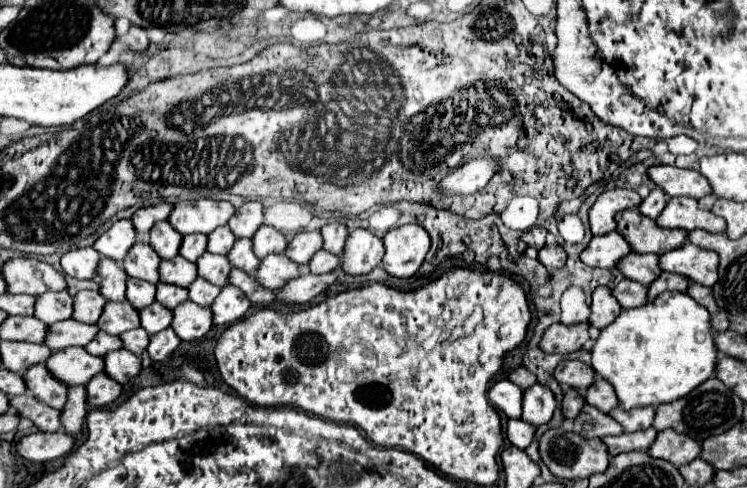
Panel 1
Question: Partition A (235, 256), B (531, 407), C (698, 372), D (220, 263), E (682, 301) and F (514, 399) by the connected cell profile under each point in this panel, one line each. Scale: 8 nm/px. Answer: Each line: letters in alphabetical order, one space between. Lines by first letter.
A
B
C E
D
F

